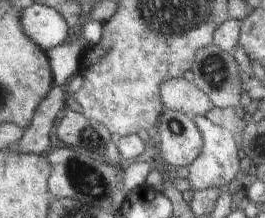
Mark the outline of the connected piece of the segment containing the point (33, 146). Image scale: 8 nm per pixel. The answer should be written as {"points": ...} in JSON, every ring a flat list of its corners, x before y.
{"points":[[53,83,50,92,40,100,30,126,17,142,18,152,46,154,57,143,51,134,52,124,62,108,66,108,66,89]]}

